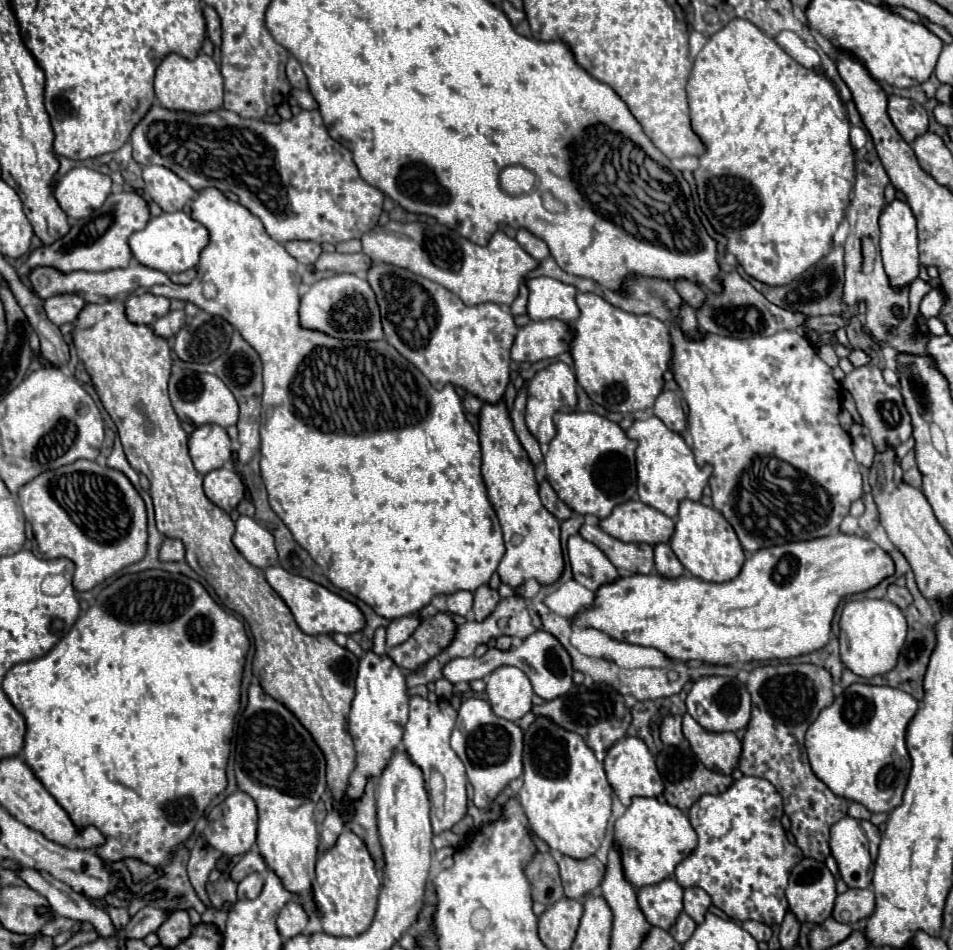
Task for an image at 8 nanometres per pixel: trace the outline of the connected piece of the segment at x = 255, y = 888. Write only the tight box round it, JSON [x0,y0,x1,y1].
[237,873,265,899]

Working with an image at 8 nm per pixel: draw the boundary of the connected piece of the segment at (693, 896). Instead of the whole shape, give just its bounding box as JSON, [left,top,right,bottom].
[683,887,711,923]

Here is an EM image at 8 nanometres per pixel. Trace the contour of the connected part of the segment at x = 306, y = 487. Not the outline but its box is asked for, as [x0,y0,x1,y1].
[29,187,505,619]

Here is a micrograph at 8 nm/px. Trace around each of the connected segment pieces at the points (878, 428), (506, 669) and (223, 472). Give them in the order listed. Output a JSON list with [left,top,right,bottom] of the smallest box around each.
[[843,365,911,447],[487,665,533,721],[203,467,245,513]]

